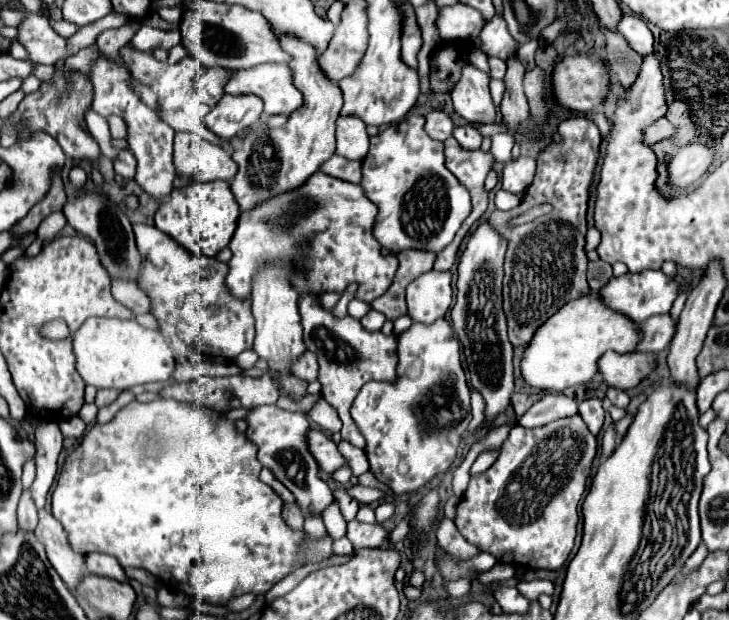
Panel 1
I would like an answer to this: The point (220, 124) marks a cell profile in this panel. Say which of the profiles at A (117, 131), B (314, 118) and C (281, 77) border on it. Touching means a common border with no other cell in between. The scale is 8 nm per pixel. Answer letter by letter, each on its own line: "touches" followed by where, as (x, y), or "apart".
A: apart
B: touches (240, 134)
C: touches (249, 93)

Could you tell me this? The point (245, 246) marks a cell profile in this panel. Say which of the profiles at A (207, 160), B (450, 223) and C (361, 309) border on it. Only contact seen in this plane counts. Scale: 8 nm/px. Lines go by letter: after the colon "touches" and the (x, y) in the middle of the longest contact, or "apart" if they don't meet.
A: apart
B: touches (375, 215)
C: touches (363, 300)

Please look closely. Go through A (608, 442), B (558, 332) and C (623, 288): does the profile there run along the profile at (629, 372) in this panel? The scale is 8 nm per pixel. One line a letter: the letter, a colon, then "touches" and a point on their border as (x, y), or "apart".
A: apart
B: touches (612, 351)
C: apart

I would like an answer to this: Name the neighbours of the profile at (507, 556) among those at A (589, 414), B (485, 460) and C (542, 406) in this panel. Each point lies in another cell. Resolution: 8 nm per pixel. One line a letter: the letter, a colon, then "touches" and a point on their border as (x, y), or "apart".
A: touches (586, 425)
B: touches (489, 467)
C: touches (547, 423)

